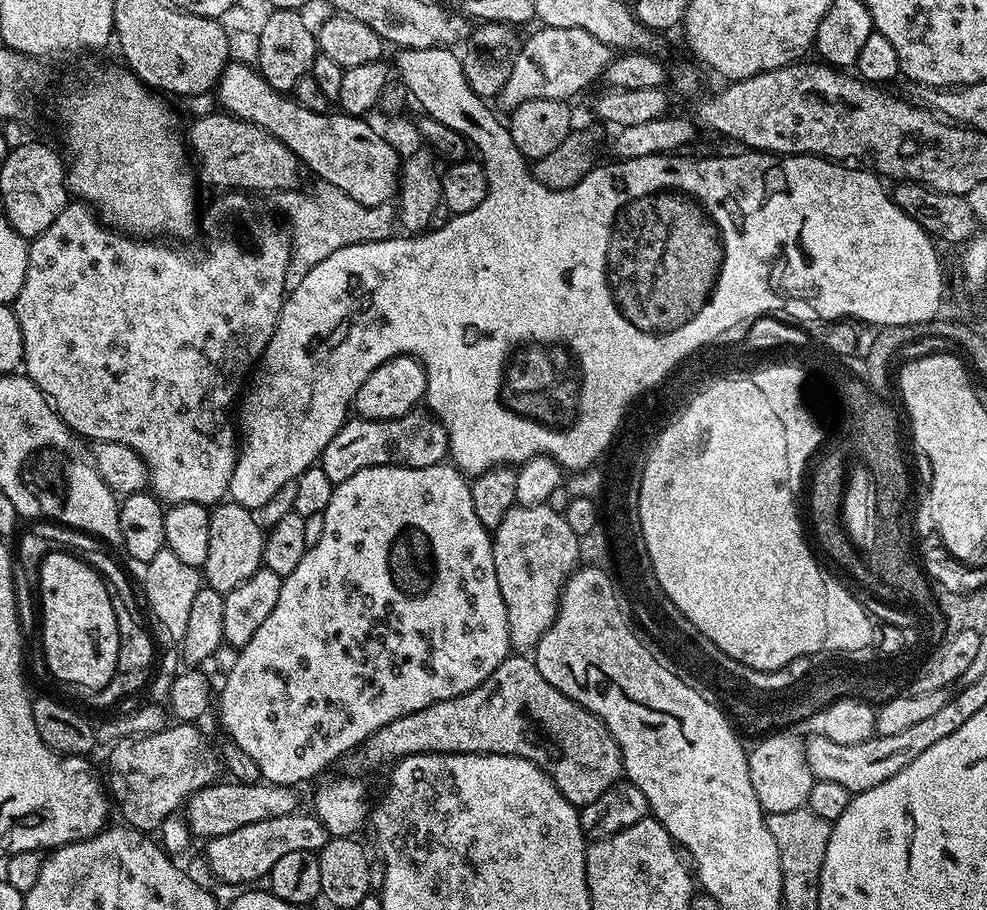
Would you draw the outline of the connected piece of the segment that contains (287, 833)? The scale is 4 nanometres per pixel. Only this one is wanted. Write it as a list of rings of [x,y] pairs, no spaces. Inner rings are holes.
[[[297,810],[282,818],[270,818],[262,822],[250,822],[250,826],[238,826],[238,830],[230,830],[230,834],[216,836],[207,841],[208,867],[219,880],[231,884],[252,886],[255,880],[263,881],[271,872],[274,862],[282,858],[282,854],[290,854],[294,850],[319,853],[322,845],[330,839],[327,828],[315,814]]]

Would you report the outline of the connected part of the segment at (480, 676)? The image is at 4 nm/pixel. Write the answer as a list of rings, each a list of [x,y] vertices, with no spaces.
[[[445,462],[434,466],[422,466],[421,468],[374,466],[366,470],[358,470],[358,474],[346,478],[346,482],[335,485],[333,496],[330,498],[329,505],[324,509],[320,521],[322,521],[320,524],[320,537],[317,540],[315,537],[314,543],[302,558],[302,562],[298,562],[298,567],[294,570],[294,574],[284,577],[282,594],[278,594],[278,603],[274,606],[273,612],[266,617],[266,622],[262,622],[262,626],[258,626],[254,638],[250,638],[250,642],[246,642],[246,646],[235,653],[236,661],[233,662],[232,669],[229,670],[228,677],[224,680],[224,689],[221,692],[219,689],[218,692],[220,724],[228,731],[227,739],[231,743],[237,744],[242,750],[246,750],[246,754],[250,754],[250,758],[254,758],[254,762],[258,762],[260,775],[269,784],[300,786],[303,780],[314,779],[319,772],[326,771],[335,760],[337,763],[348,752],[351,752],[353,748],[361,747],[364,739],[370,734],[374,734],[374,730],[386,726],[386,722],[394,722],[394,718],[402,718],[406,714],[414,714],[414,710],[426,710],[426,706],[430,706],[434,702],[446,702],[446,698],[458,698],[458,694],[466,694],[470,690],[474,690],[474,686],[486,682],[486,678],[490,678],[490,674],[494,674],[494,670],[498,670],[498,666],[513,651],[513,646],[510,642],[510,626],[506,622],[506,604],[502,602],[502,590],[498,590],[498,574],[494,574],[492,536],[489,529],[484,528],[482,522],[478,522],[478,513],[474,511],[472,486],[469,477],[465,476],[459,468]]]

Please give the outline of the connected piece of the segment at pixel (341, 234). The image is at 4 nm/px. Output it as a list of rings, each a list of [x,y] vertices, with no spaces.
[[[316,187],[320,188],[313,192],[288,190],[275,197],[277,206],[284,211],[283,219],[292,242],[292,257],[284,283],[285,293],[298,290],[298,282],[302,282],[302,278],[306,278],[306,274],[314,270],[318,262],[322,262],[322,258],[330,258],[334,250],[351,244],[365,244],[367,240],[387,240],[394,228],[394,216],[387,212],[387,207],[367,208],[362,206],[362,202],[354,202],[354,198],[342,194],[337,188]]]

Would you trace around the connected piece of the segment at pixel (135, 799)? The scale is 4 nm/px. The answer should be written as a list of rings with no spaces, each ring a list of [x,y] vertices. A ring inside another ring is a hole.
[[[172,722],[161,732],[118,740],[107,749],[108,780],[106,776],[106,784],[110,789],[110,796],[115,807],[116,804],[120,807],[120,816],[124,819],[121,821],[127,827],[149,834],[155,833],[168,816],[179,813],[183,809],[185,803],[195,792],[202,790],[208,784],[217,783],[217,753],[213,749],[212,752],[208,749],[203,734],[196,728],[199,727],[192,722]]]

